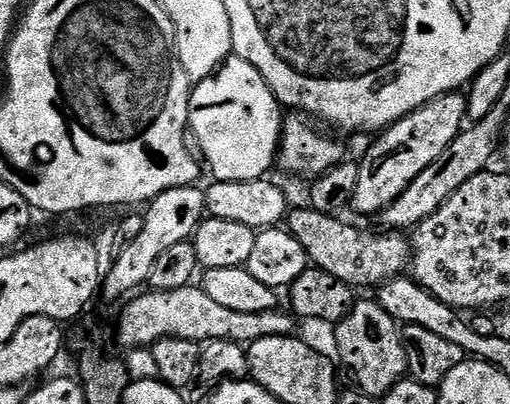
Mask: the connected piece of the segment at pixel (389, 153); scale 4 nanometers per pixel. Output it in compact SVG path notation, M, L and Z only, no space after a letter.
M451 93L426 103L420 109L385 128L375 138L379 139L367 149L366 160L361 160L360 182L356 185L353 210L358 210L362 215L377 216L388 205L392 205L392 201L396 201L396 197L400 197L400 193L404 193L404 189L408 189L408 185L412 185L412 181L416 181L416 177L420 177L420 173L424 173L424 169L428 169L428 165L432 165L432 161L436 161L436 157L440 157L440 153L448 149L448 145L452 145L452 141L458 136L458 132L463 130L466 122L466 95Z

